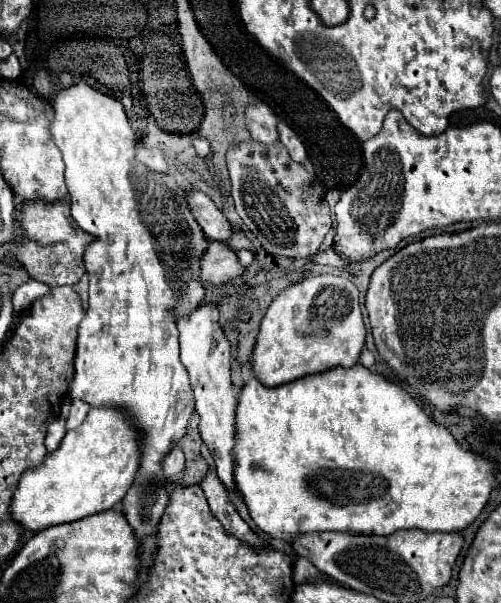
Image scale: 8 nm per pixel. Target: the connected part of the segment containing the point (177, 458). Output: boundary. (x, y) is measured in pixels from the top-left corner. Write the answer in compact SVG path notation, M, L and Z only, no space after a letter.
M174 447L174 449L162 459L162 471L164 471L166 477L172 477L172 475L180 473L182 469L184 469L184 453L182 453L178 447Z

